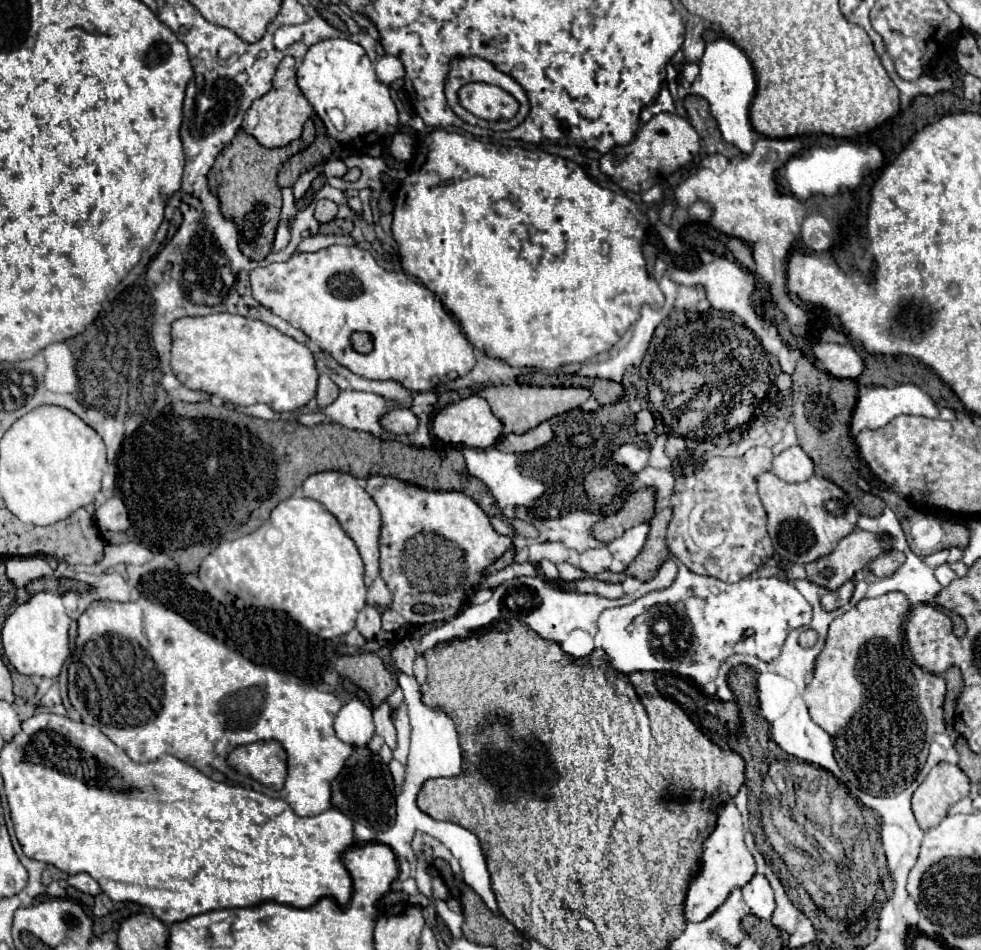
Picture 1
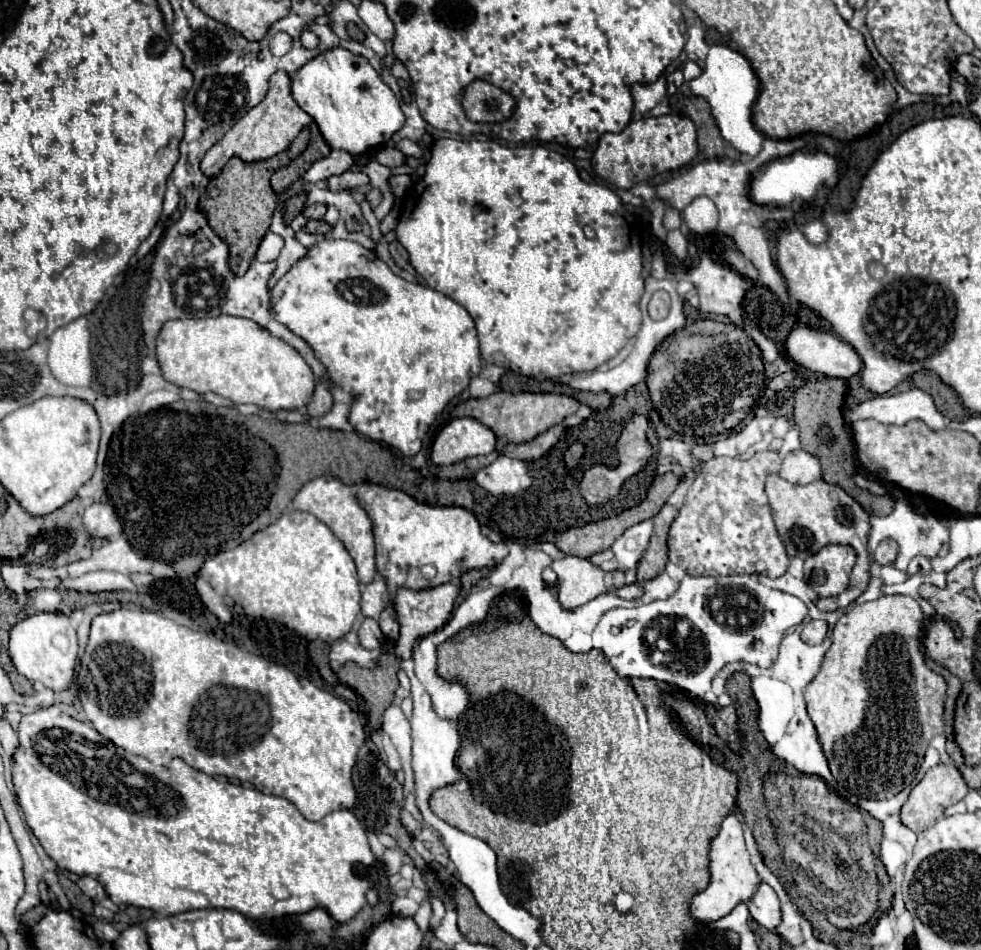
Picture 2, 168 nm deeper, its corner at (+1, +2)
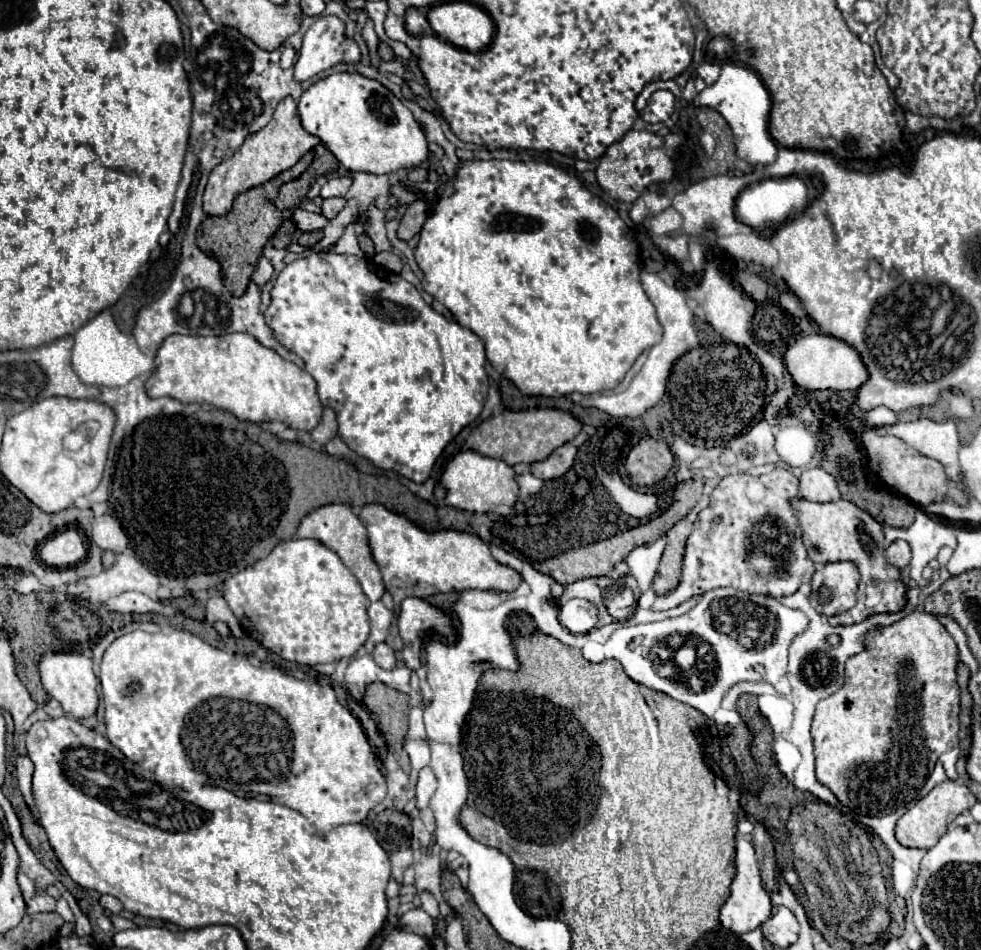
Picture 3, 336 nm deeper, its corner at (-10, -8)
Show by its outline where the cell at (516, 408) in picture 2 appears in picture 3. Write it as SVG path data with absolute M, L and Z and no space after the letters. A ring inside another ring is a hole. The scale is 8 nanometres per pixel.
M535 408L523 412L505 410L503 414L481 422L467 438L465 448L475 450L489 458L499 458L509 466L521 462L533 464L545 460L555 448L571 442L579 432L581 432L581 422L563 410L555 410L555 408Z

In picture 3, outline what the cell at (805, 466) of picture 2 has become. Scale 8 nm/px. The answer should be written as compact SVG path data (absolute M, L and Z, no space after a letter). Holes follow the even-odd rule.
M819 466L803 470L803 474L801 474L801 498L809 500L809 502L837 502L839 488L837 488L835 478Z

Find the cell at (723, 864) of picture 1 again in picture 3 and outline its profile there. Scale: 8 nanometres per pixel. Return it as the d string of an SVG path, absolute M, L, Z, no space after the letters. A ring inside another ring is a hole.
M737 838L735 866L737 866L737 876L731 884L729 900L721 906L721 924L723 924L723 928L727 928L733 934L745 934L745 932L759 928L771 916L771 900L761 882L761 872L759 872L759 862L757 862L755 850L743 838Z

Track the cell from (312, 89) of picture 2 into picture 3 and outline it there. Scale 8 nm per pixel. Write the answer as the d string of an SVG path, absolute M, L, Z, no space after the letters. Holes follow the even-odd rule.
M331 74L309 86L307 92L301 94L297 112L301 118L301 126L305 132L323 140L323 144L331 150L331 154L341 162L347 172L369 172L369 174L391 174L401 168L415 168L423 164L429 152L429 140L421 128L421 124L413 118L413 114L377 80L369 80L361 74Z

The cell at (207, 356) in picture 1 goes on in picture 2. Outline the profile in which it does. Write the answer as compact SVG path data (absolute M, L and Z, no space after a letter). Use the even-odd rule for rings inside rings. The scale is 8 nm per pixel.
M216 316L216 318L168 320L162 326L162 332L156 342L156 356L162 376L168 382L200 394L214 392L232 400L234 404L256 404L270 412L296 410L300 406L306 406L314 392L314 374L310 366L304 362L302 354L248 318Z

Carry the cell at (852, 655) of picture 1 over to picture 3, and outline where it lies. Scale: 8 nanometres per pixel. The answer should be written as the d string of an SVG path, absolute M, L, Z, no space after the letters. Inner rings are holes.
M919 610L907 614L903 620L899 620L897 624L893 624L889 628L881 628L877 632L871 632L867 636L867 642L865 642L865 652L861 652L861 656L849 658L849 664L845 664L843 688L817 704L817 710L813 716L813 728L811 728L811 734L815 740L815 774L817 774L817 780L823 786L827 786L843 806L851 808L857 814L865 814L865 816L887 816L887 814L895 812L897 808L909 806L919 796L925 780L929 778L929 774L933 772L933 768L937 764L937 758L943 752L947 752L949 748L959 744L959 736L957 736L959 734L957 664L959 664L959 650L957 650L955 640L949 636L945 626L935 616L929 616L929 614L919 612Z

